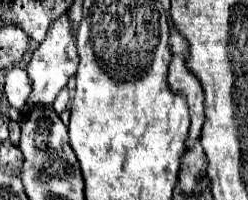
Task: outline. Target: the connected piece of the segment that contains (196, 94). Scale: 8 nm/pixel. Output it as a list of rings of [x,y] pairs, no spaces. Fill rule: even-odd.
[[[183,55],[171,57],[167,85],[173,93],[183,95],[187,99],[189,113],[191,113],[191,127],[189,127],[189,137],[185,141],[185,147],[193,149],[203,127],[203,89],[199,79],[195,79],[195,75],[191,75],[187,67],[183,67]]]

